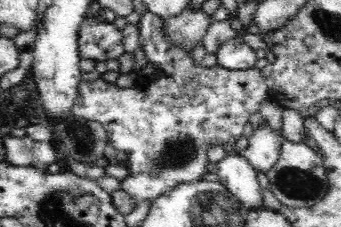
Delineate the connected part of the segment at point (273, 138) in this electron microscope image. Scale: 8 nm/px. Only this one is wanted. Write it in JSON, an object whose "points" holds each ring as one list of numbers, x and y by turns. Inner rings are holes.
{"points":[[263,124,249,136,248,140,248,147,241,154,257,172,266,173,271,170,279,158,281,145,285,140,283,136,267,124]]}

